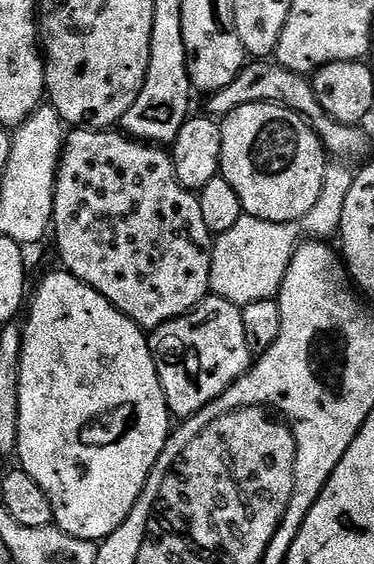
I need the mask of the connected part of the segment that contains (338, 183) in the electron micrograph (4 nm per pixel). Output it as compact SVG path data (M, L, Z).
M344 162L329 163L324 175L324 189L310 214L295 224L266 222L262 218L242 215L230 230L219 233L212 246L210 266L211 295L229 300L231 304L245 305L250 302L275 300L286 278L286 270L301 243L300 228L308 238L332 238L339 233L342 222L342 206L346 206L346 194L350 194L353 169Z

